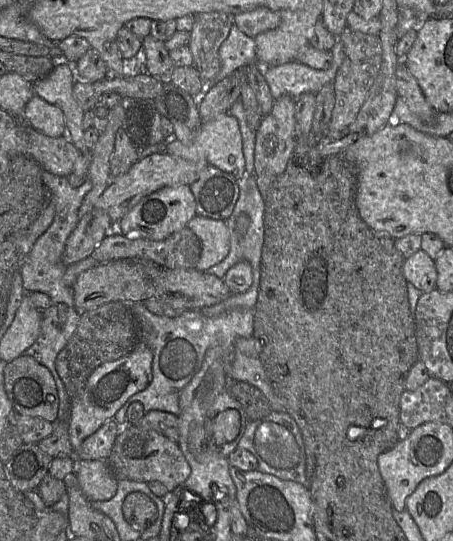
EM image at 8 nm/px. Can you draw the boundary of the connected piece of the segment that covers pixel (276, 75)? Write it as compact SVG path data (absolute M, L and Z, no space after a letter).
M338 38L331 53L331 65L325 70L313 69L295 60L273 67L264 66L264 76L274 100L283 95L298 98L305 93L317 94L324 85L333 83L345 56L344 46Z

